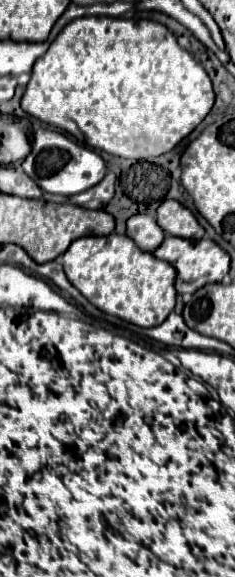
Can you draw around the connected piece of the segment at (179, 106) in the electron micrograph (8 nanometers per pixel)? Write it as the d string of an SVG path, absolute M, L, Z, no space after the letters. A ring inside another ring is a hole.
M87 16L69 22L49 50L35 62L33 76L21 98L21 108L27 114L69 132L77 142L135 160L173 150L199 126L213 104L215 94L207 72L183 46L179 46L167 26L153 20L109 16Z

